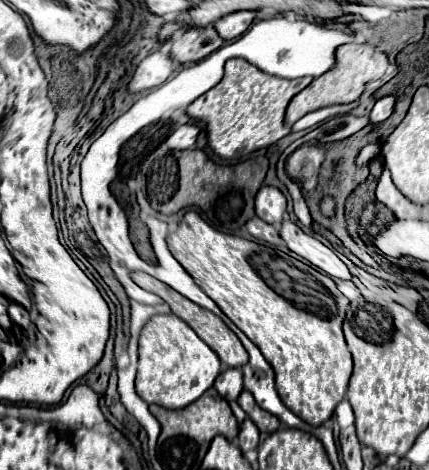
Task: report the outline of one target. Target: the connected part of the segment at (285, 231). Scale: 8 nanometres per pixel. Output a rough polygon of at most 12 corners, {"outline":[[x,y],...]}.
{"outline":[[295,222],[281,224],[287,248],[331,278],[351,280],[347,266]]}

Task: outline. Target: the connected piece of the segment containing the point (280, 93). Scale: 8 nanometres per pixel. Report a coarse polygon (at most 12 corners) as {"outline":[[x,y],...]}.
{"outline":[[243,58],[191,102],[221,158],[271,146],[313,78],[277,78]]}

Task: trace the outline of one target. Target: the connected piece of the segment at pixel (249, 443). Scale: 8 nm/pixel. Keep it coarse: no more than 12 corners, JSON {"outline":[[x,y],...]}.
{"outline":[[245,418],[239,432],[243,452],[259,446],[259,428]]}

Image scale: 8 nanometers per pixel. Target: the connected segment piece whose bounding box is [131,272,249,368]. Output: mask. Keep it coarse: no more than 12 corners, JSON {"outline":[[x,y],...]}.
{"outline":[[131,272],[143,290],[161,296],[173,314],[217,352],[223,368],[249,360],[219,316],[145,272]]}

